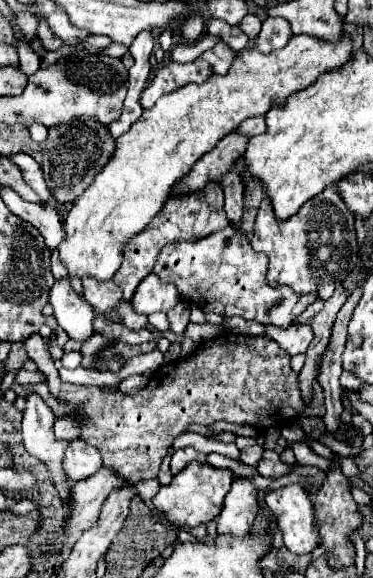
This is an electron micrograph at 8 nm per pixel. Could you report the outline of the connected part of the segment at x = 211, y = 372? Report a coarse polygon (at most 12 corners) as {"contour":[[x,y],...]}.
{"contour":[[225,332],[135,396],[61,382],[24,348],[79,440],[131,482],[189,424],[263,432],[303,410],[275,340]]}

